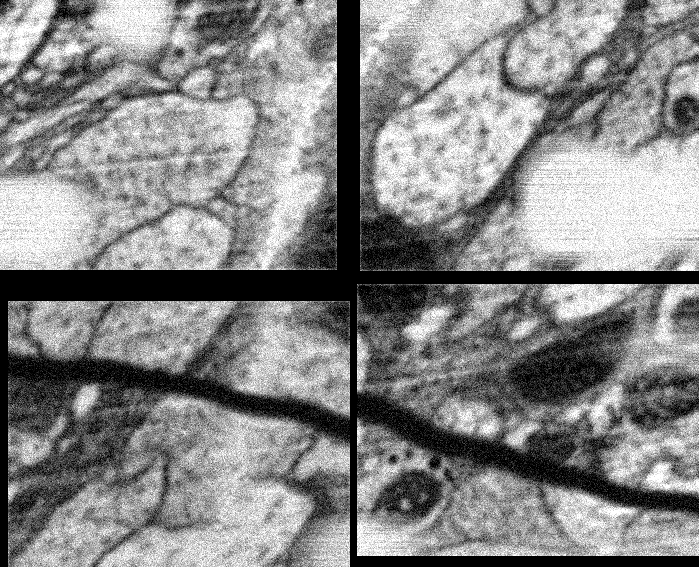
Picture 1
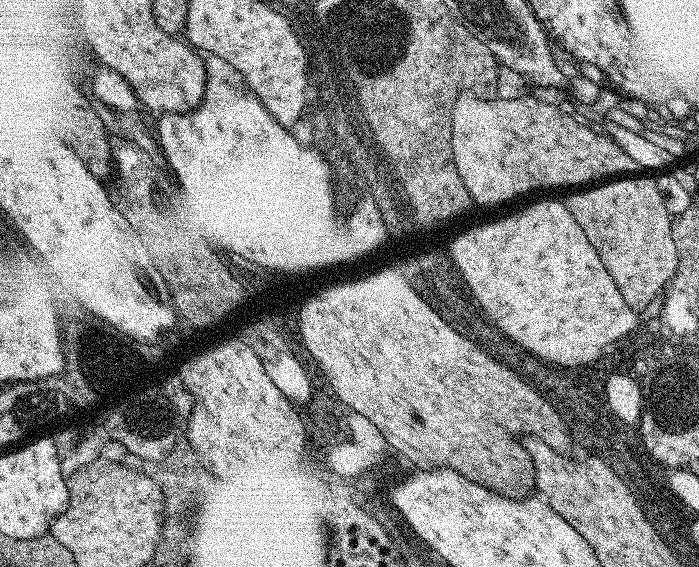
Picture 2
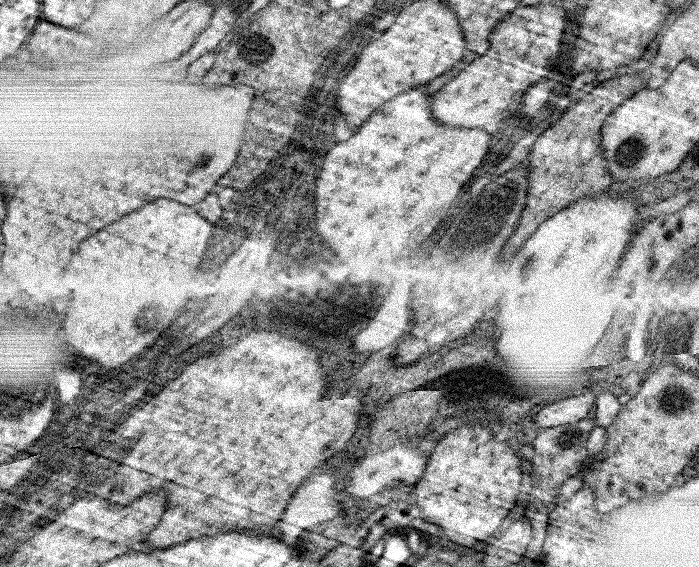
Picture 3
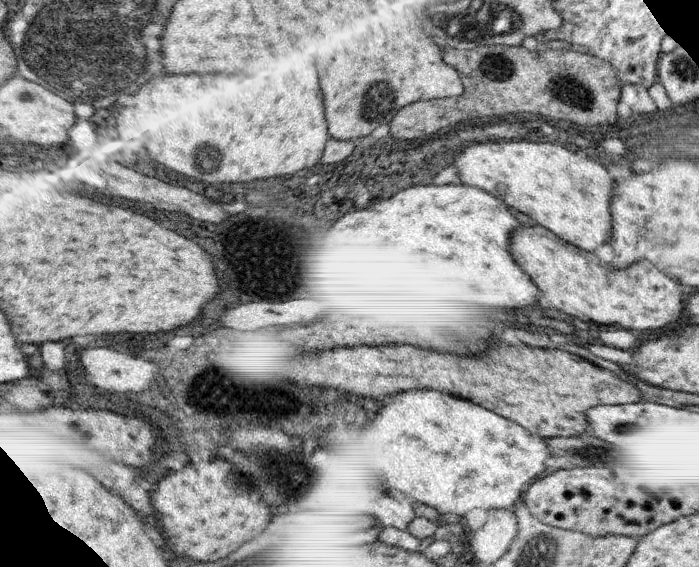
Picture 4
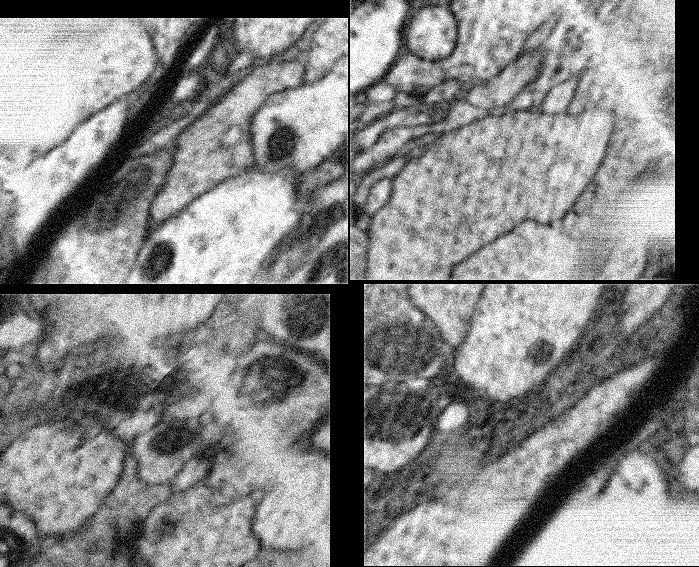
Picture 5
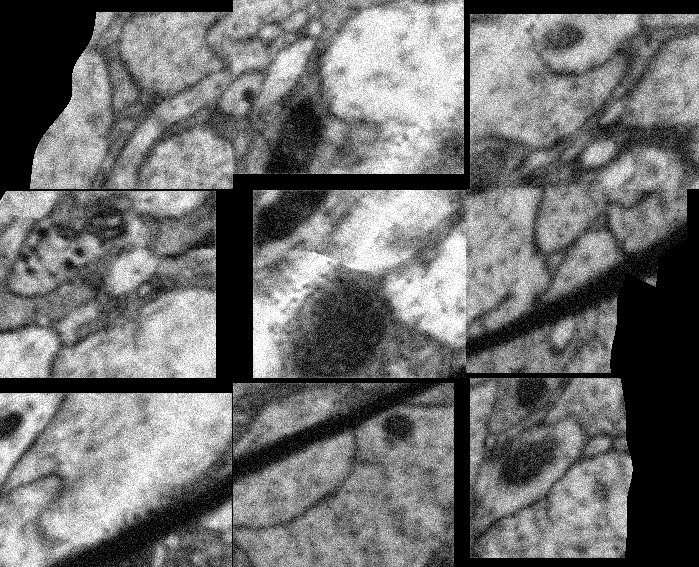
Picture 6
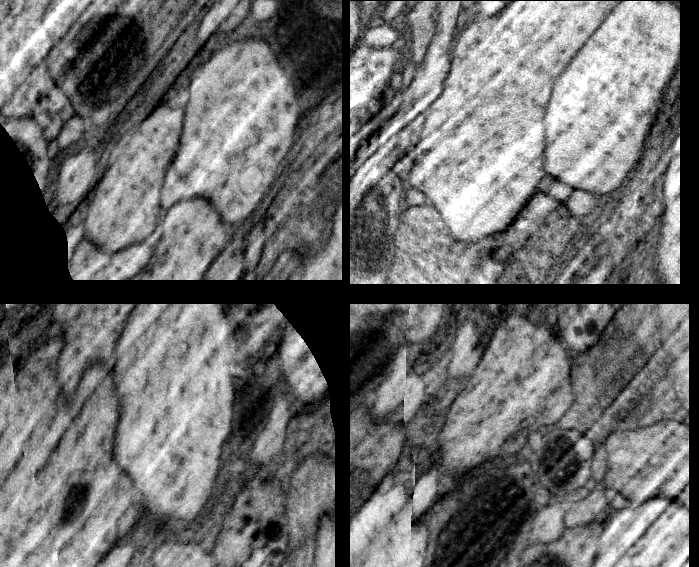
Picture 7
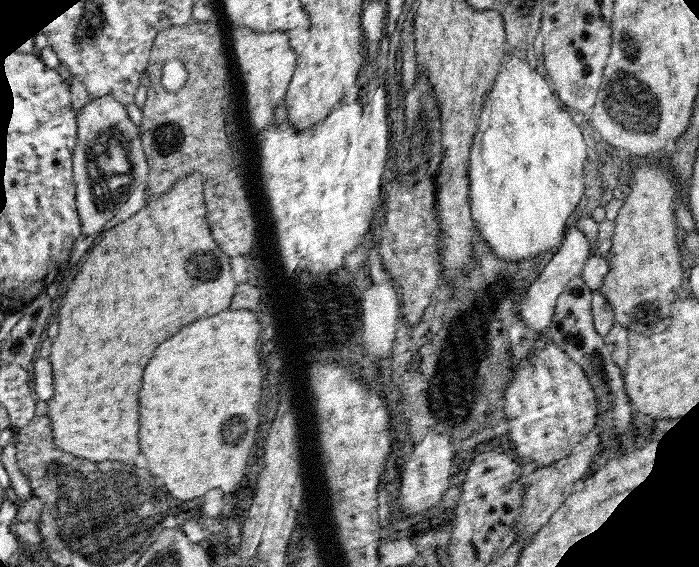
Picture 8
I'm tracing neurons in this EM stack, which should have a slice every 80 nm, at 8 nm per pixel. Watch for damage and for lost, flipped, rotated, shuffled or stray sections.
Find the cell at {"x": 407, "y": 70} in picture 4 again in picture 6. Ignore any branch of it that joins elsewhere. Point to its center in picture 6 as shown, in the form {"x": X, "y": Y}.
{"x": 319, "y": 558}

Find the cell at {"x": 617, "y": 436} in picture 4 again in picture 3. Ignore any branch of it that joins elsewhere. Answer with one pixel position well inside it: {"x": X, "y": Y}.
{"x": 648, "y": 136}

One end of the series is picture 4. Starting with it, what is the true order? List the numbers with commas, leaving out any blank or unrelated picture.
4, 8, 6, 3, 5, 1, 2, 7

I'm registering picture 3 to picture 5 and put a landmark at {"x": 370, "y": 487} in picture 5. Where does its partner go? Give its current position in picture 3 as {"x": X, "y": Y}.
{"x": 39, "y": 470}

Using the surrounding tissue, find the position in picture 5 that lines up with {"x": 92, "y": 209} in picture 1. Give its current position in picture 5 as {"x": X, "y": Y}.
{"x": 448, "y": 223}

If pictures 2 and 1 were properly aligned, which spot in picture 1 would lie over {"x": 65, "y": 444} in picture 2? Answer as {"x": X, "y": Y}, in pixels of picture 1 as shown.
{"x": 634, "y": 464}

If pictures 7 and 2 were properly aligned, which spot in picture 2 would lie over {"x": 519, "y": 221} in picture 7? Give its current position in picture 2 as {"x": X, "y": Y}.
{"x": 459, "y": 181}

